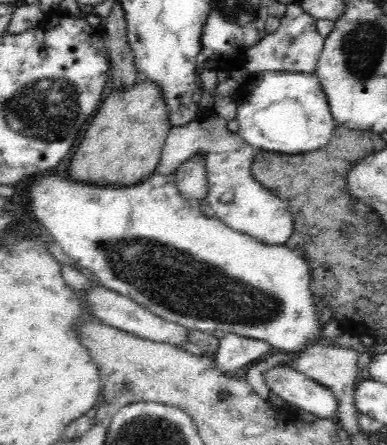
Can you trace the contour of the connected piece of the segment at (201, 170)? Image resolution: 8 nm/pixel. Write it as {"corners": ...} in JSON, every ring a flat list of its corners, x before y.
{"corners":[[194,155,188,161,182,162,175,176,176,186,184,199,200,202,206,199,209,187,206,165,203,165,201,155]]}

